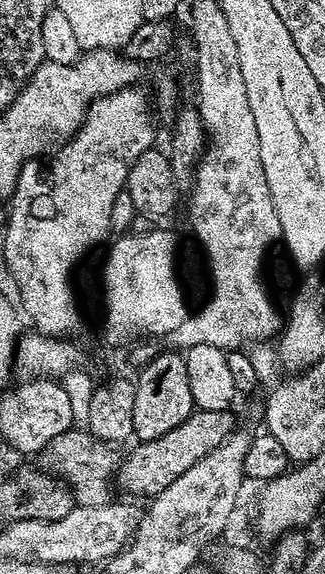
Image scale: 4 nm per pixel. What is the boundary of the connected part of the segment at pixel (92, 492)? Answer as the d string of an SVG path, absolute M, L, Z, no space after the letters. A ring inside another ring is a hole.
M74 427L66 431L63 435L57 435L41 448L39 454L40 468L47 473L52 473L54 477L62 480L68 485L73 493L73 500L83 507L99 507L110 504L109 485L111 489L111 479L116 478L119 468L119 457L112 453L110 442L101 441L95 434L90 433L88 428Z

